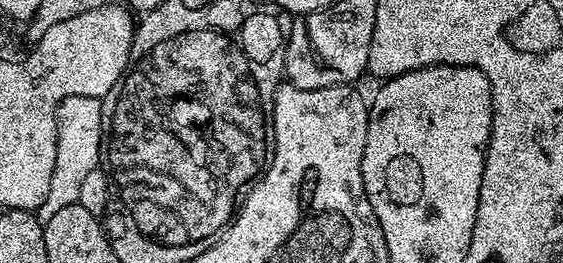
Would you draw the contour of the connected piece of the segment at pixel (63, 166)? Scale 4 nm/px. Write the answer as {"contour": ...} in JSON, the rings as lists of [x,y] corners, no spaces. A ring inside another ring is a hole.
{"contour":[[[71,96],[60,103],[57,108],[57,142],[55,171],[52,172],[50,191],[47,200],[36,211],[36,216],[44,224],[51,220],[56,212],[67,208],[78,200],[80,185],[89,172],[98,167],[99,154],[103,152],[103,129],[105,113],[102,101],[95,97]]]}

